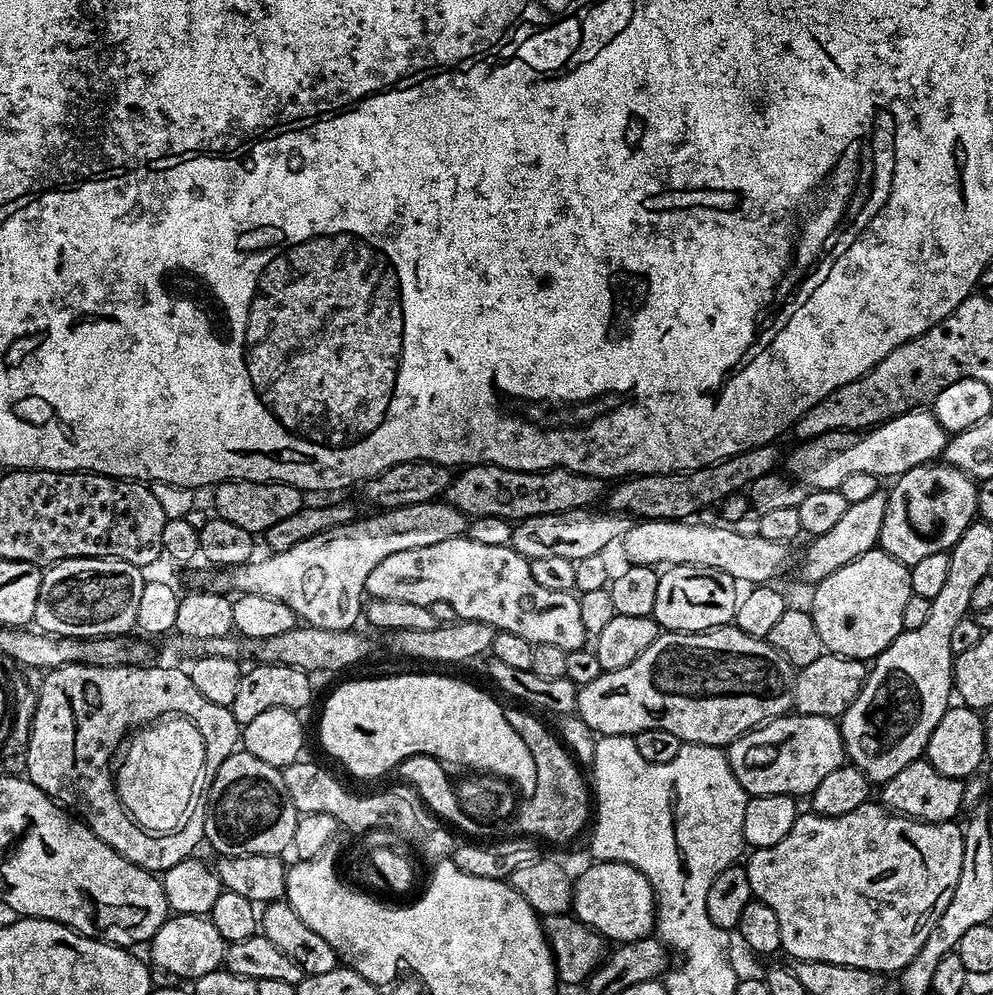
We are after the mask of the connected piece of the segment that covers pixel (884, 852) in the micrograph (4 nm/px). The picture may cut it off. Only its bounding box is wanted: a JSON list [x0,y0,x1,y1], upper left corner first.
[746,802,964,974]

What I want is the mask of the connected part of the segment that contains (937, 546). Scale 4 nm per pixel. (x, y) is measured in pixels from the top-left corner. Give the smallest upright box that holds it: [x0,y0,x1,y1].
[878,462,977,566]

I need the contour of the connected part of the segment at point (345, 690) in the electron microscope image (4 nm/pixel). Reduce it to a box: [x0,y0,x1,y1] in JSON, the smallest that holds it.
[320,672,536,797]

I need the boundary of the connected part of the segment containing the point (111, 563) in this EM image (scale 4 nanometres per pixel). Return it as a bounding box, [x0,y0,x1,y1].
[34,556,145,636]

